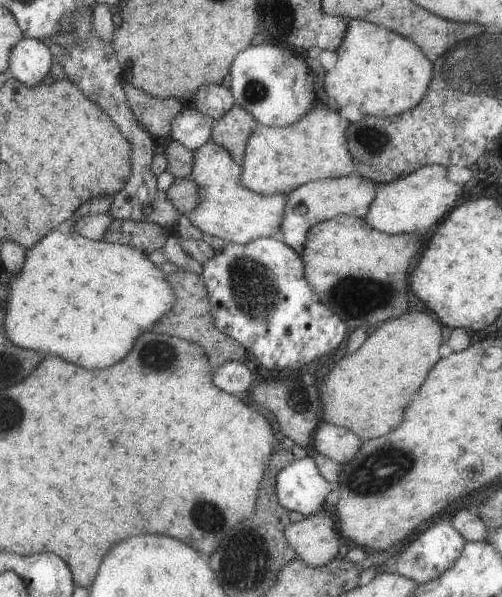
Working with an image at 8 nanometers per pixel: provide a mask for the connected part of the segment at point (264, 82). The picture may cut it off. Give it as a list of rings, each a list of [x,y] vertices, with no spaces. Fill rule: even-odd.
[[[265,39],[261,46],[249,46],[235,58],[235,70],[227,84],[236,104],[250,112],[266,127],[286,127],[299,121],[313,106],[315,92],[307,88],[309,70],[303,58],[291,54],[291,48]]]

